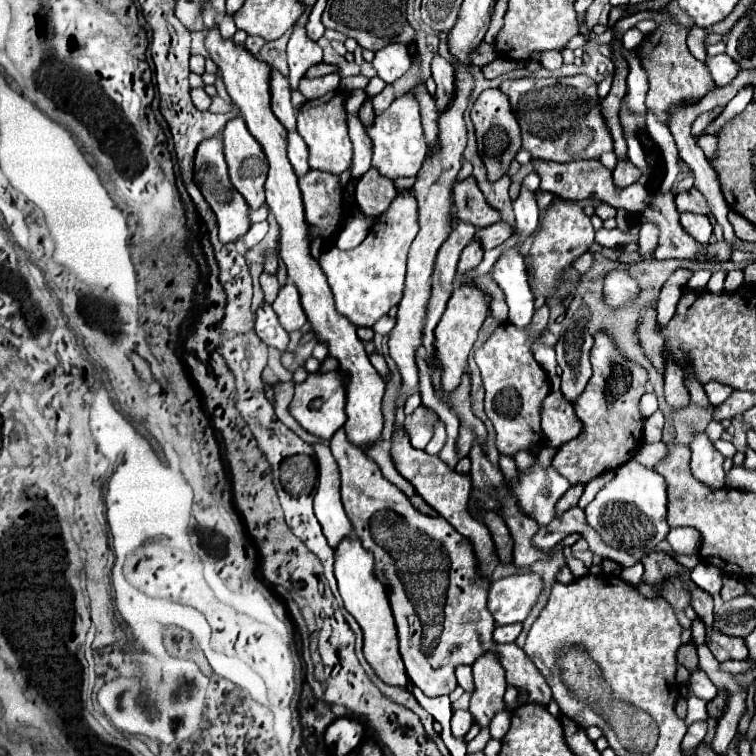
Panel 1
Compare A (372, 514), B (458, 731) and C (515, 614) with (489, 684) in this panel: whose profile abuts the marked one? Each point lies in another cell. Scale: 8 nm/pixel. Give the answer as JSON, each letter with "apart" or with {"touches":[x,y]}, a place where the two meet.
{"A":{"touches":[499,662]},"B":{"touches":[471,716]},"C":"apart"}

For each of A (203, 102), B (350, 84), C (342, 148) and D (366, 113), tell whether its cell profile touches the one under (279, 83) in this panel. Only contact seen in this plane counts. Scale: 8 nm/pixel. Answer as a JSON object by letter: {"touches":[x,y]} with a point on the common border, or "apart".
{"A":"apart","B":"apart","C":{"touches":[296,120]},"D":"apart"}

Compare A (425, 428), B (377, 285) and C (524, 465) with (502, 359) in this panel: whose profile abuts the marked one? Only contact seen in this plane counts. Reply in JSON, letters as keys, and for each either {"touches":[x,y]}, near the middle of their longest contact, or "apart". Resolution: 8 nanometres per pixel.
{"A":"apart","B":"apart","C":{"touches":[520,450]}}

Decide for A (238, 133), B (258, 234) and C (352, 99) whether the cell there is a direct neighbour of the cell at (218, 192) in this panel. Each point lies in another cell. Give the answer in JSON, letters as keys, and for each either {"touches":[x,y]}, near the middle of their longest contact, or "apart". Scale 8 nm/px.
{"A":{"touches":[229,177]},"B":{"touches":[243,234]},"C":"apart"}

